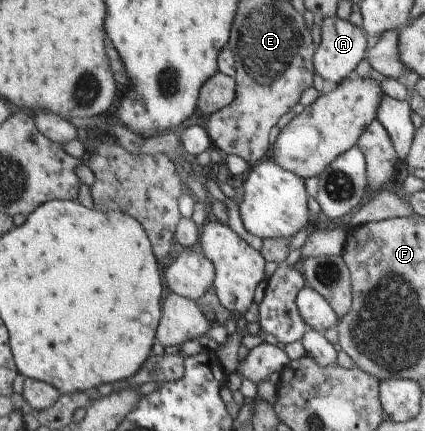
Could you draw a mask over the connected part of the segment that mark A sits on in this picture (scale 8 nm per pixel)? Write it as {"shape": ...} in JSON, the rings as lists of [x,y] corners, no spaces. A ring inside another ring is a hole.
{"shape":[[[328,17],[322,21],[322,32],[319,36],[319,46],[315,55],[315,70],[333,86],[339,85],[354,76],[356,67],[367,59],[370,51],[369,37],[363,27],[356,27],[352,21],[340,17]]]}

